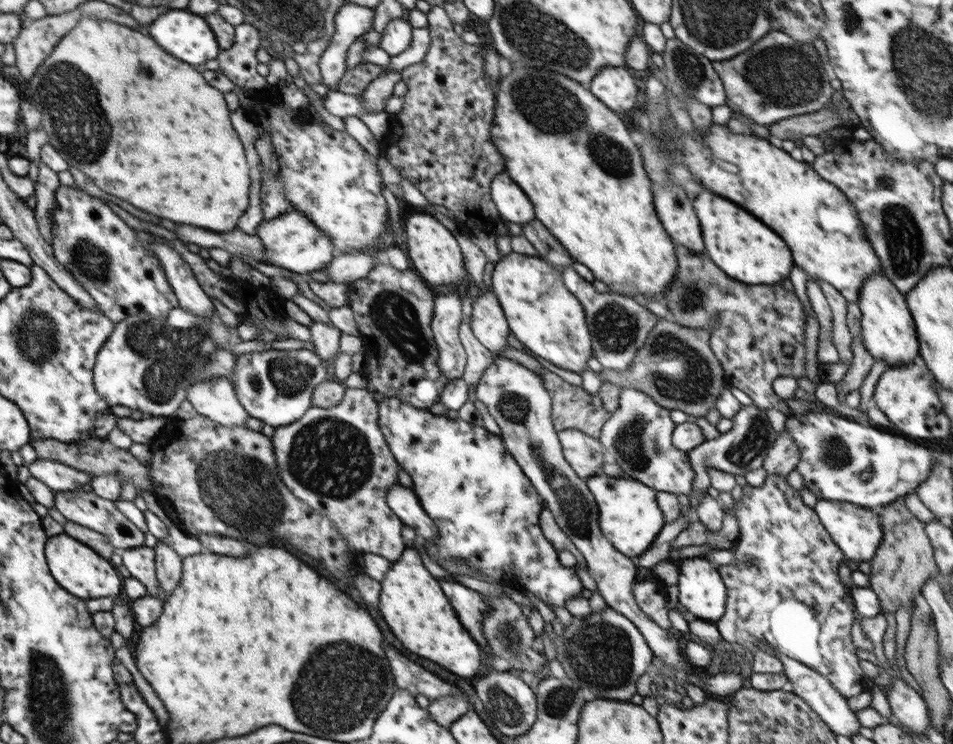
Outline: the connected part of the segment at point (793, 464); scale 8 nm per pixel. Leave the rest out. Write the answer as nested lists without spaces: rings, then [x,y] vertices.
[[[783,428],[777,435],[774,446],[768,450],[765,456],[763,467],[767,474],[787,476],[797,468],[800,460],[798,445],[794,442],[791,432]]]

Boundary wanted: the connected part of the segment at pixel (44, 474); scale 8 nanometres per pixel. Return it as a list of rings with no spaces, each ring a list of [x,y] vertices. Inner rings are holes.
[[[38,458],[27,467],[31,476],[41,480],[53,491],[81,491],[81,487],[91,484],[94,478],[91,474],[60,461]]]

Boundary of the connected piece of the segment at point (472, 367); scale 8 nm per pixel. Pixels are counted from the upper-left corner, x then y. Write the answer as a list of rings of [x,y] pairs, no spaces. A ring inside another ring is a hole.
[[[471,318],[461,321],[459,337],[467,352],[466,368],[461,378],[472,388],[479,383],[482,373],[493,363],[495,356],[474,334]]]

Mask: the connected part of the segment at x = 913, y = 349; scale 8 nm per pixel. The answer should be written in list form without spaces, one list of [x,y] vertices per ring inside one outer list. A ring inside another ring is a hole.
[[[874,273],[866,277],[857,304],[863,316],[861,339],[873,358],[889,367],[912,364],[914,358],[919,355],[916,325],[910,314],[907,299],[904,299],[904,295],[890,282],[890,279],[883,273]]]

